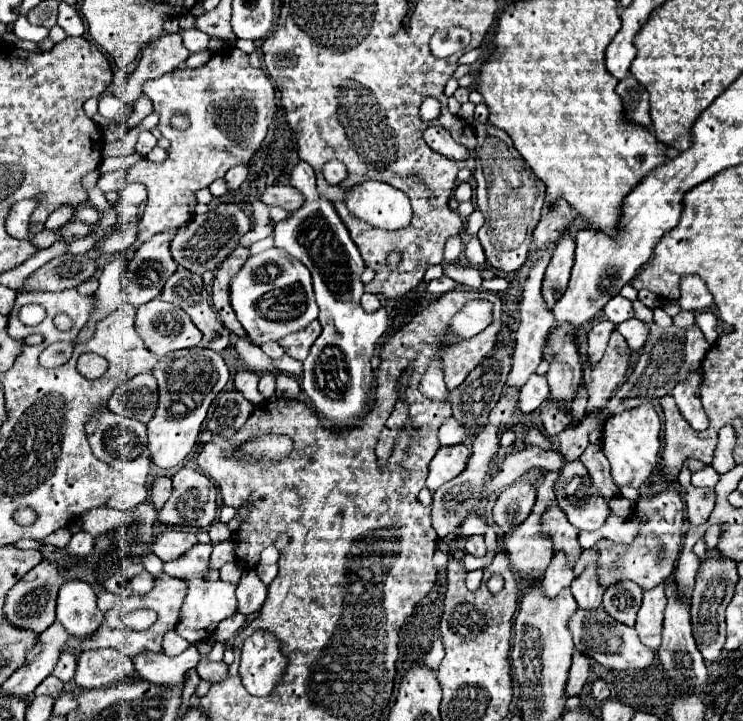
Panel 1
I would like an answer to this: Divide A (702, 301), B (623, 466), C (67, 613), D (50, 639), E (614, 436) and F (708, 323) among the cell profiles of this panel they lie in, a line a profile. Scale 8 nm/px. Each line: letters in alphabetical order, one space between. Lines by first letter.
A
B E
C
D
F

